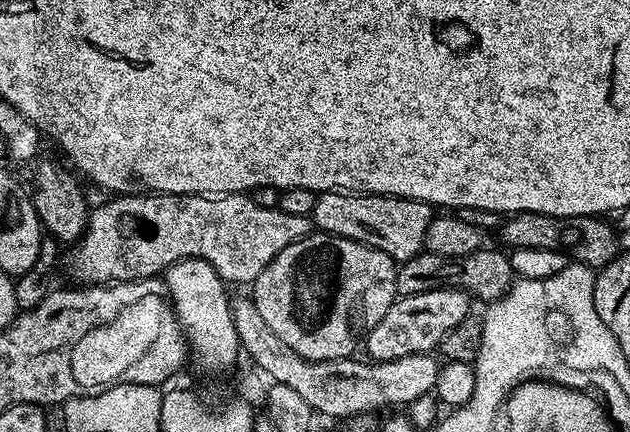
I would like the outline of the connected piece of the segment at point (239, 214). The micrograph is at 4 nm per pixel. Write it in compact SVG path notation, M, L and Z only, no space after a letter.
M241 193L225 195L118 195L106 199L103 205L89 210L86 230L78 238L70 253L70 273L75 282L83 286L108 285L116 281L139 281L145 277L158 277L165 274L169 265L183 261L186 257L204 259L212 263L215 271L227 283L249 286L292 243L310 236L310 217L288 215L283 209L260 207L253 196Z

